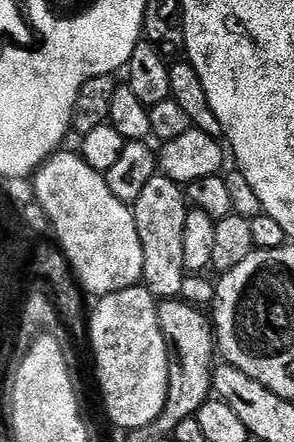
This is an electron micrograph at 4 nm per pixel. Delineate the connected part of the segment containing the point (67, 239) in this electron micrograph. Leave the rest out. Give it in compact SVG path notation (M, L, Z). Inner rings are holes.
M57 151L36 170L36 195L34 201L45 209L49 217L51 232L56 235L59 248L68 256L68 264L71 265L76 280L80 282L85 294L99 299L110 295L114 291L129 289L141 284L144 275L144 256L142 255L142 243L138 239L138 227L134 223L134 215L131 208L124 205L118 199L114 199L114 191L106 183L103 173L94 171L84 161L84 158L75 152L64 153Z

